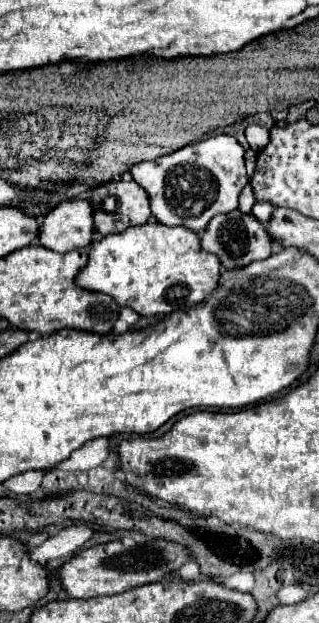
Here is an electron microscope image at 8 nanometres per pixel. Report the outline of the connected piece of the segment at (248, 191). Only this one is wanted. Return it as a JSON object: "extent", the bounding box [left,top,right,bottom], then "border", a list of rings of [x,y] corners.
{"extent":[238,184,256,212],"border":[[[246,184],[244,190],[242,190],[242,194],[240,194],[240,206],[238,206],[238,208],[240,208],[242,212],[250,212],[252,206],[254,206],[254,202],[256,202],[256,198],[254,198],[254,194],[252,194],[252,186]]]}

